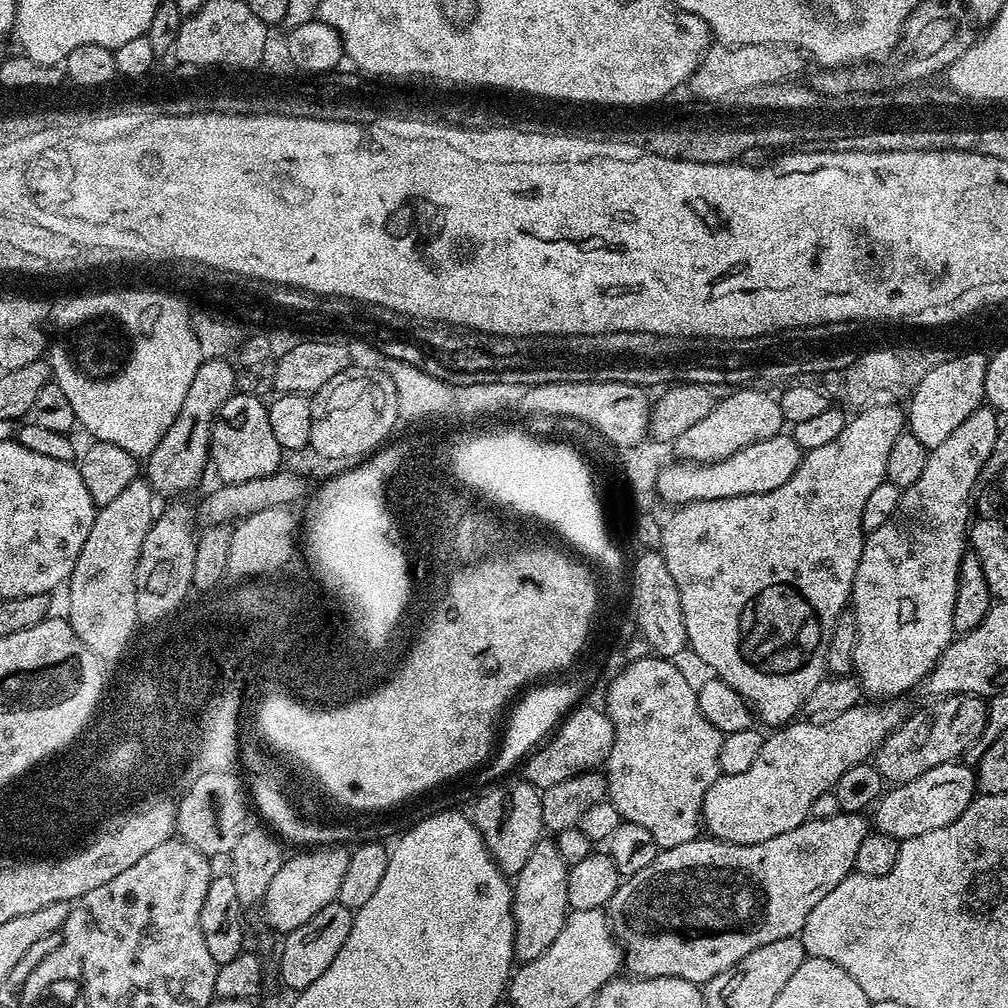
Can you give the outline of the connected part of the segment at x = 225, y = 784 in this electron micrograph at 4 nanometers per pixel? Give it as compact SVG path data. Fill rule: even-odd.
M229 771L203 774L183 791L184 796L176 804L179 837L209 858L229 855L247 823L244 815L250 812L248 796L243 781L232 775Z

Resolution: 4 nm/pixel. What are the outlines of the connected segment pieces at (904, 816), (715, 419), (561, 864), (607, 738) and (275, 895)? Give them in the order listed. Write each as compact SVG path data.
M951 760L950 762L942 762L942 766L930 766L930 770L926 770L926 774L918 774L918 778L910 778L910 782L889 787L881 795L874 805L874 813L876 812L875 831L890 834L890 838L899 841L921 836L930 830L938 830L942 826L948 826L950 822L954 822L964 813L966 806L970 806L970 802L976 799L977 795L976 773L973 765L963 763L960 760Z
M740 386L729 394L721 395L718 406L710 410L695 426L689 426L683 434L678 434L674 442L674 452L681 461L690 464L713 464L722 458L730 458L738 450L746 446L754 446L754 442L766 442L766 438L774 438L785 431L786 421L780 409L779 399L775 395L771 396L768 392L763 392L757 386Z
M542 838L530 850L526 866L514 878L512 884L512 913L516 929L514 930L514 956L517 961L533 960L558 938L562 926L569 914L566 882L570 865L558 854L555 839Z
M586 704L574 708L560 722L549 740L537 747L525 759L522 774L529 784L543 790L579 773L593 771L599 765L597 763L603 761L613 742L613 724L607 713L597 708L586 706Z
M316 846L311 850L297 851L297 856L289 855L278 874L270 878L270 886L266 886L262 907L269 926L279 934L293 932L298 926L310 922L322 906L337 903L338 889L350 863L348 853L349 849L344 846Z

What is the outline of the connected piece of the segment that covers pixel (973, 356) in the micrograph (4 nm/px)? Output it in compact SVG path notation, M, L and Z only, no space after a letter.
M976 352L970 353L969 356L954 354L950 362L943 362L934 370L930 370L915 388L911 389L912 401L909 402L908 408L906 407L906 424L914 438L922 442L922 446L929 450L940 446L974 410L978 410L985 403L984 371L987 369L988 360Z

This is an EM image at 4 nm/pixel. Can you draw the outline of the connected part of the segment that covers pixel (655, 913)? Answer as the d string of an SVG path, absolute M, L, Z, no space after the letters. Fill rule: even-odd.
M841 812L837 816L813 820L794 826L794 830L786 830L786 834L778 834L774 838L766 838L766 842L757 844L727 844L724 840L715 838L697 838L690 842L682 842L682 846L670 846L657 851L654 862L650 866L638 870L638 874L627 877L621 883L619 890L610 898L606 905L608 923L612 925L612 935L616 937L622 949L622 964L633 977L636 978L686 978L686 982L694 982L701 986L707 984L710 978L722 974L722 970L730 970L730 966L737 964L750 950L758 950L758 946L766 946L766 942L778 942L778 938L800 936L806 926L806 918L838 882L842 882L850 875L856 866L858 846L862 846L862 838L866 838L870 831L870 824L863 820L859 812Z

